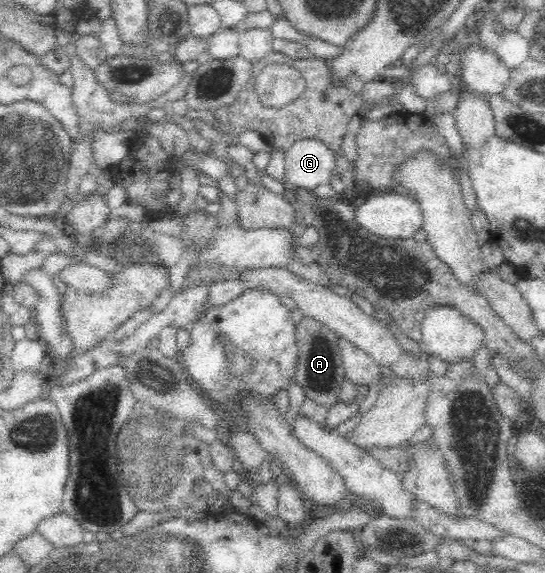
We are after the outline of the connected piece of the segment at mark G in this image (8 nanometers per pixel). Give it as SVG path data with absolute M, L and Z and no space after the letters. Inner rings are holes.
M301 139L297 141L289 152L285 152L285 181L293 187L313 190L318 186L330 183L335 176L336 162L333 151L319 141L319 139Z

